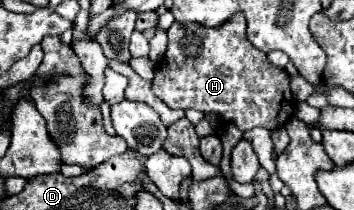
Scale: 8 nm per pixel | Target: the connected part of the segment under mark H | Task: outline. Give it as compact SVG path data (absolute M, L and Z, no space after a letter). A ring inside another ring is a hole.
M234 16L220 28L200 28L200 24L178 24L174 22L168 30L168 50L164 60L156 66L152 80L152 92L168 106L188 110L194 108L204 114L216 114L224 124L234 124L240 132L256 126L274 130L284 126L296 110L296 100L290 92L290 76L286 70L268 62L266 54L252 48L246 38L244 16Z

